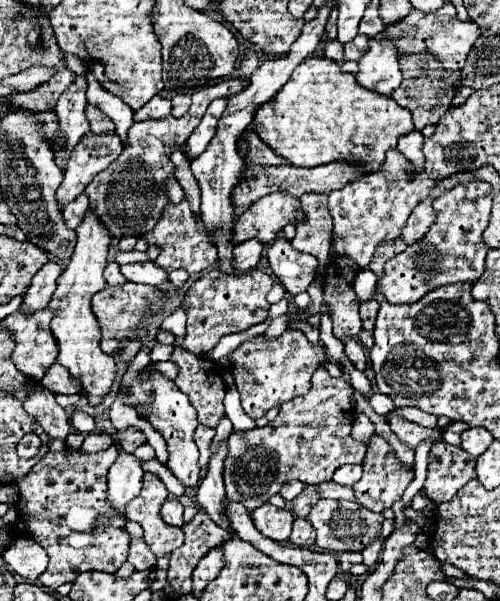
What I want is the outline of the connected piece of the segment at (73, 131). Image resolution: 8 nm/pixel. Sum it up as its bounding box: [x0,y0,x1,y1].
[55,75,91,171]

